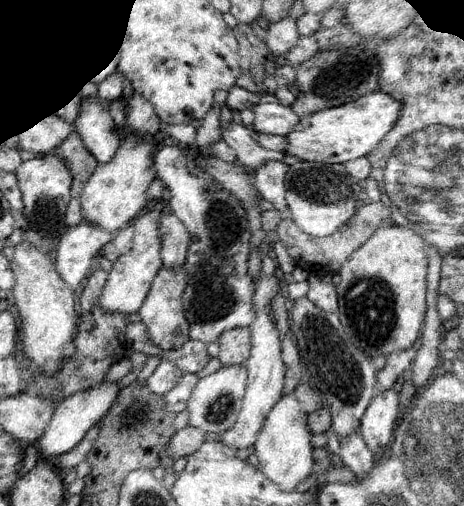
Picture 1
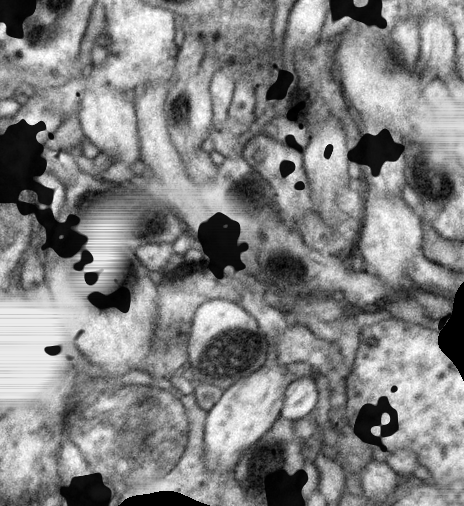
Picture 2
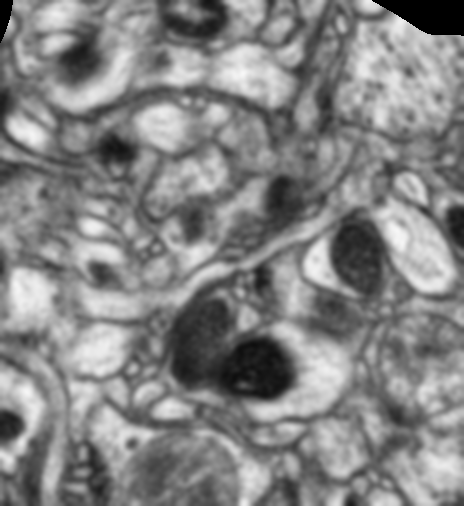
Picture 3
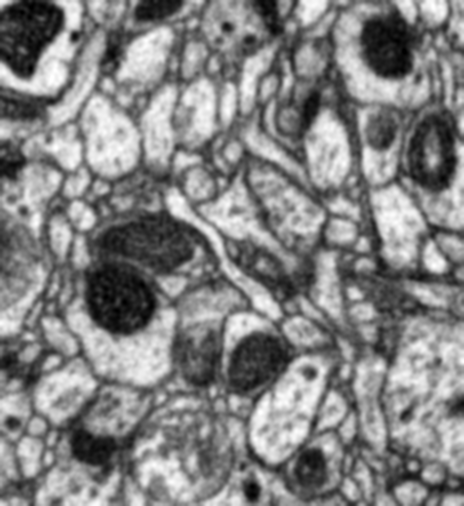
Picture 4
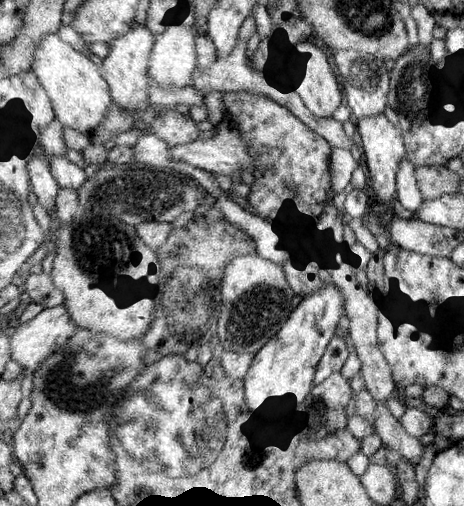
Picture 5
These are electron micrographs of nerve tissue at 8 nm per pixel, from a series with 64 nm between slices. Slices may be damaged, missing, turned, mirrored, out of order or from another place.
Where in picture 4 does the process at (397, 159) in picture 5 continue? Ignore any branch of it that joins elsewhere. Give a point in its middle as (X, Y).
(400, 225)

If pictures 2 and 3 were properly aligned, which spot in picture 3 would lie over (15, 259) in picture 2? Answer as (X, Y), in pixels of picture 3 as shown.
(244, 449)

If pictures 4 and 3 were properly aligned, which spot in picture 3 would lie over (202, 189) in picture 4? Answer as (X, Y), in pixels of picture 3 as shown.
(160, 272)

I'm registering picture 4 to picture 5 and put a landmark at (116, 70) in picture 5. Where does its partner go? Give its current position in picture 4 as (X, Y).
(149, 115)

